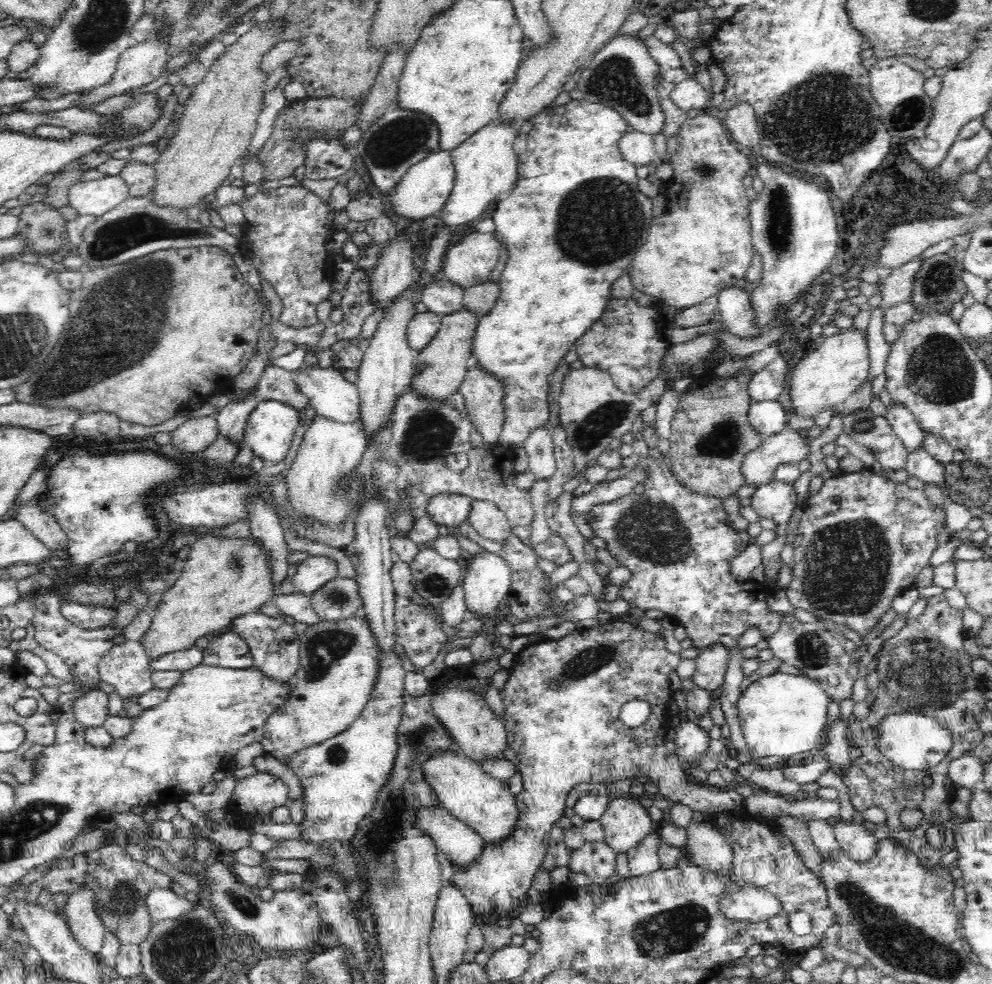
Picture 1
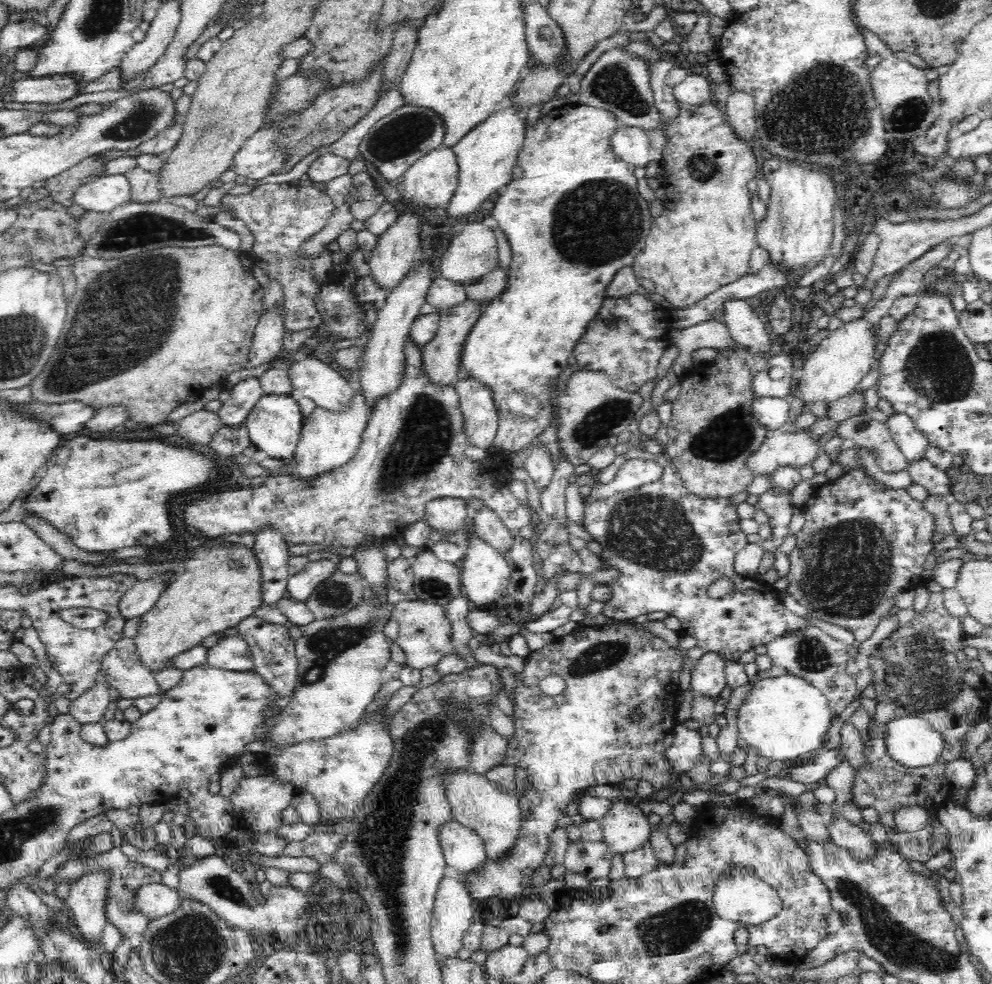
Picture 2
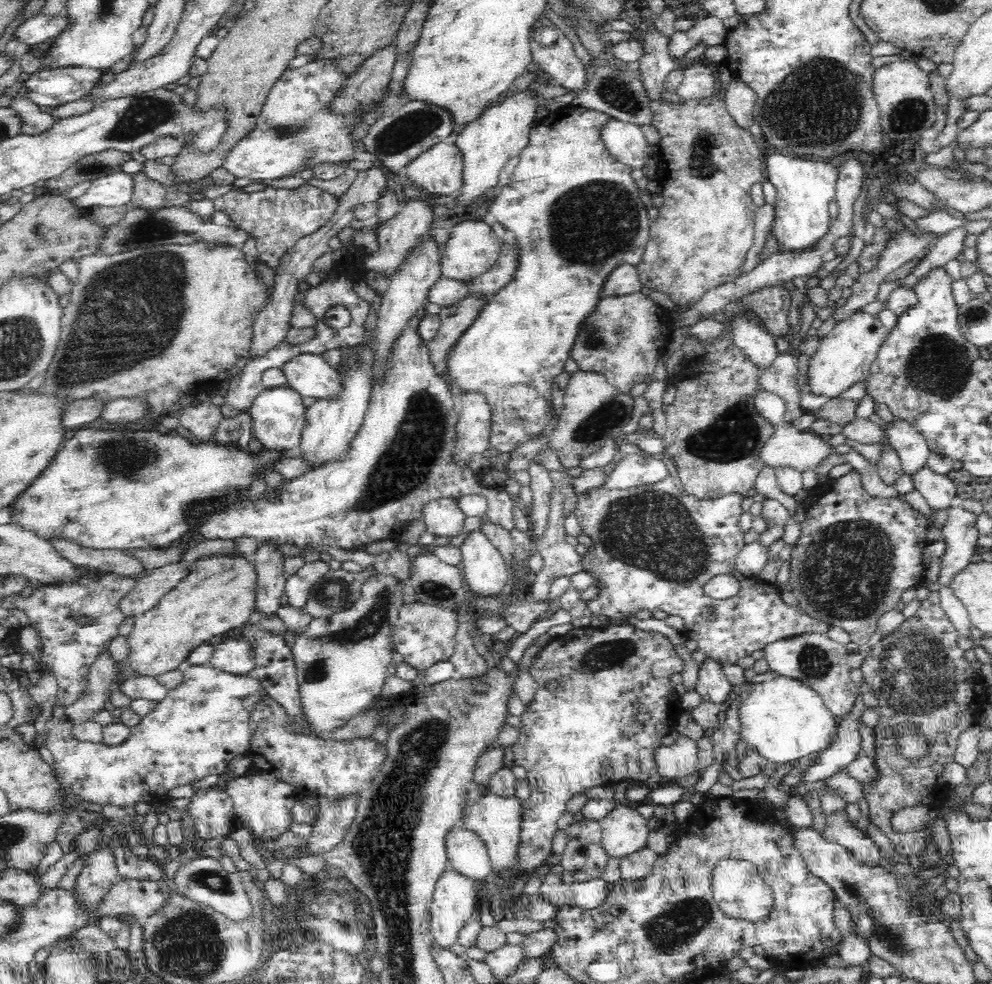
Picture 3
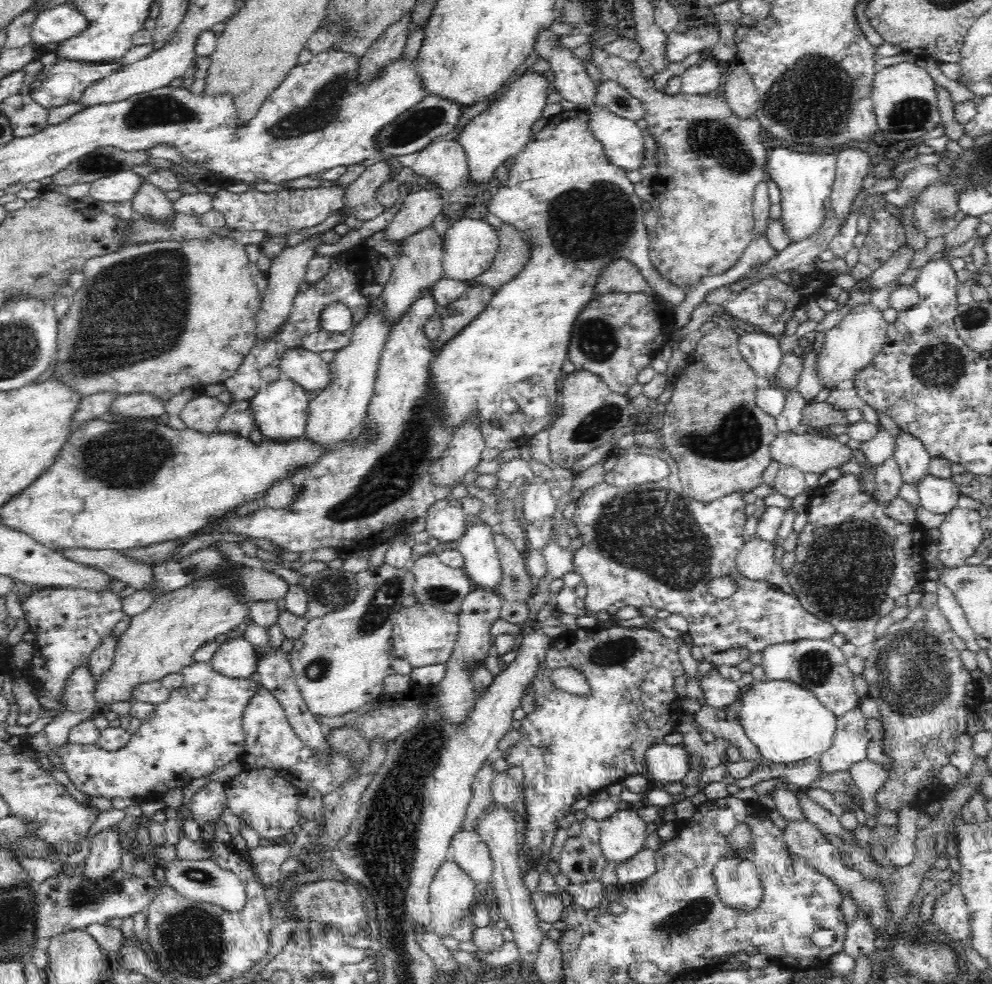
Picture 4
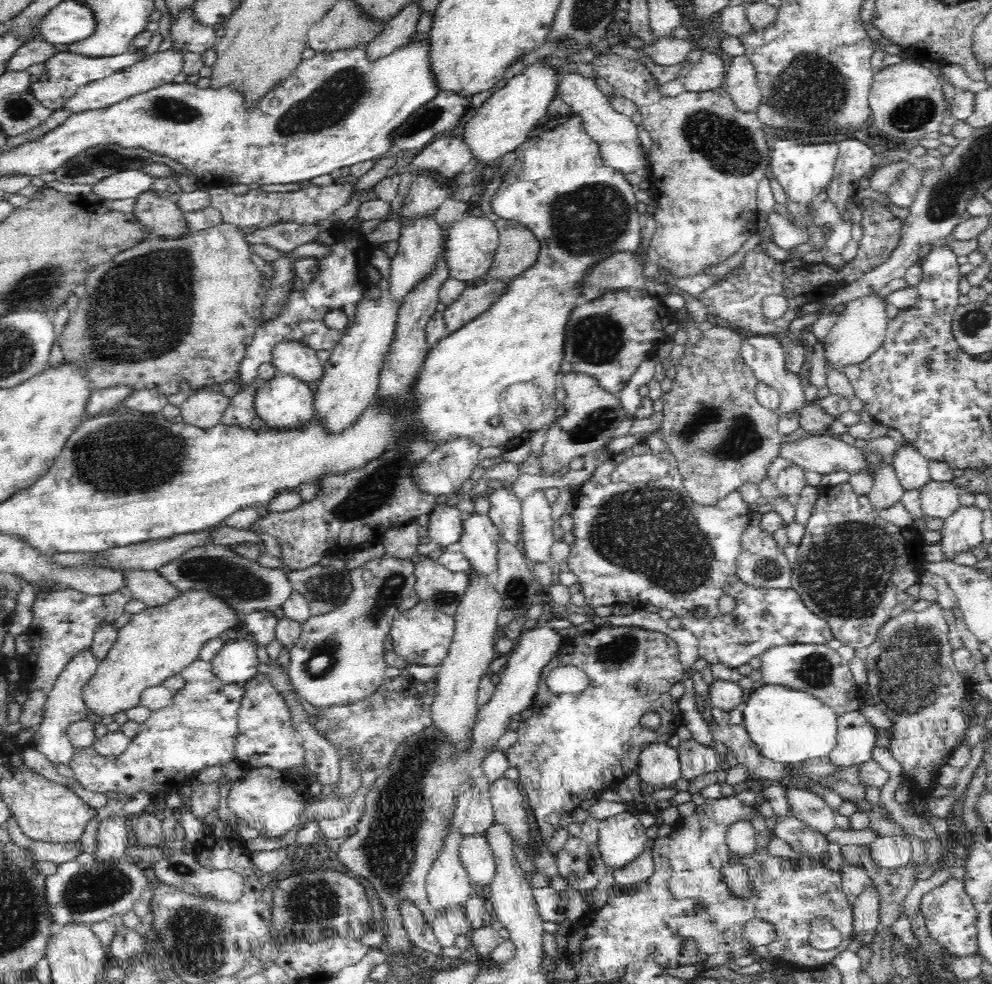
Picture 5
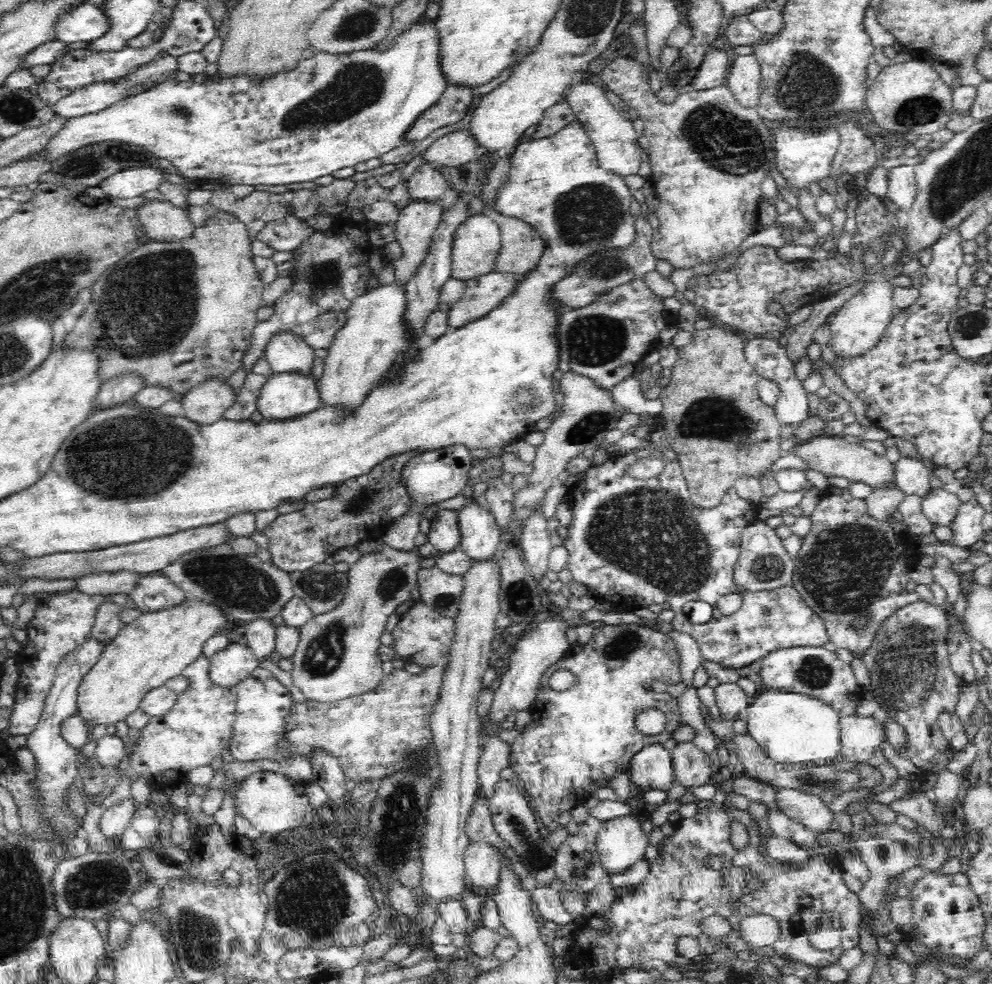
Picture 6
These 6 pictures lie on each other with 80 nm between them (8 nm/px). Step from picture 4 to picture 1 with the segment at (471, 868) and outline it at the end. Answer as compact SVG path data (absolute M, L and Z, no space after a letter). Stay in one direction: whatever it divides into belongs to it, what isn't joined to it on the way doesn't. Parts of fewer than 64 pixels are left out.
M445 808L420 810L416 825L432 835L438 850L454 867L466 868L484 852L484 839Z

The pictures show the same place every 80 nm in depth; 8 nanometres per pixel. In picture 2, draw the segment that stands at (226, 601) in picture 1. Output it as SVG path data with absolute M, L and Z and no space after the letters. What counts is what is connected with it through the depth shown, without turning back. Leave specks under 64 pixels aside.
M226 542L220 544L206 543L205 545L198 546L193 552L191 552L189 559L184 562L184 570L184 573L179 574L179 576L176 577L176 580L172 582L173 584L167 589L167 592L164 592L164 595L160 596L158 603L150 611L140 617L140 622L138 622L138 632L136 632L136 636L133 637L137 660L141 662L141 665L144 666L144 668L151 670L153 673L158 672L158 670L164 670L164 668L172 667L172 662L174 662L174 658L176 658L176 656L180 656L180 654L188 652L190 648L198 646L204 638L208 638L208 636L212 636L212 634L221 636L225 633L234 632L235 627L238 626L244 618L254 615L254 612L262 606L261 572L258 561L253 555L252 550L248 550L247 548L243 548L243 546L238 546L237 544Z

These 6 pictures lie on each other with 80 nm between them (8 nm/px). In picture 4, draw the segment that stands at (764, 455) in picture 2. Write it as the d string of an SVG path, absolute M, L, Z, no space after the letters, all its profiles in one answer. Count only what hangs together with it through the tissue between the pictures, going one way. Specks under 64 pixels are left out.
M780 431L780 436L778 436L776 442L772 442L770 448L773 461L780 462L786 466L794 466L802 473L813 473L817 476L828 472L830 468L839 469L842 466L846 466L846 464L850 464L850 462L856 462L852 448L825 433L806 432L798 435L794 431Z

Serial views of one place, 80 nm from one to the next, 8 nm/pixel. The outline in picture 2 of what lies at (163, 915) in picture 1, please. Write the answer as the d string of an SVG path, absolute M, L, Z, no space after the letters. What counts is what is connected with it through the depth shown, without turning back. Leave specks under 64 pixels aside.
M162 881L138 885L132 898L133 910L147 919L171 913L180 900L179 894Z

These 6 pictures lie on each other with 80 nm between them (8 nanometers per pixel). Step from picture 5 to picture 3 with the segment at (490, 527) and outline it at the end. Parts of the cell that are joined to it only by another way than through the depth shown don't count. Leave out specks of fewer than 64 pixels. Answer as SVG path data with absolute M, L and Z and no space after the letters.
M480 528L474 530L459 549L463 556L460 565L471 594L490 597L503 595L510 576L502 555L488 536Z

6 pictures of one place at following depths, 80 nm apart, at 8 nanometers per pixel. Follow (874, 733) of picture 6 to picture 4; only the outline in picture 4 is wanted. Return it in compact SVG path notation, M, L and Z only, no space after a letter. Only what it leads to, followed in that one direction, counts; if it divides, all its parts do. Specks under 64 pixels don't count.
M859 708L839 717L833 748L818 757L822 765L822 776L849 770L856 762L866 759L871 742L866 717Z

